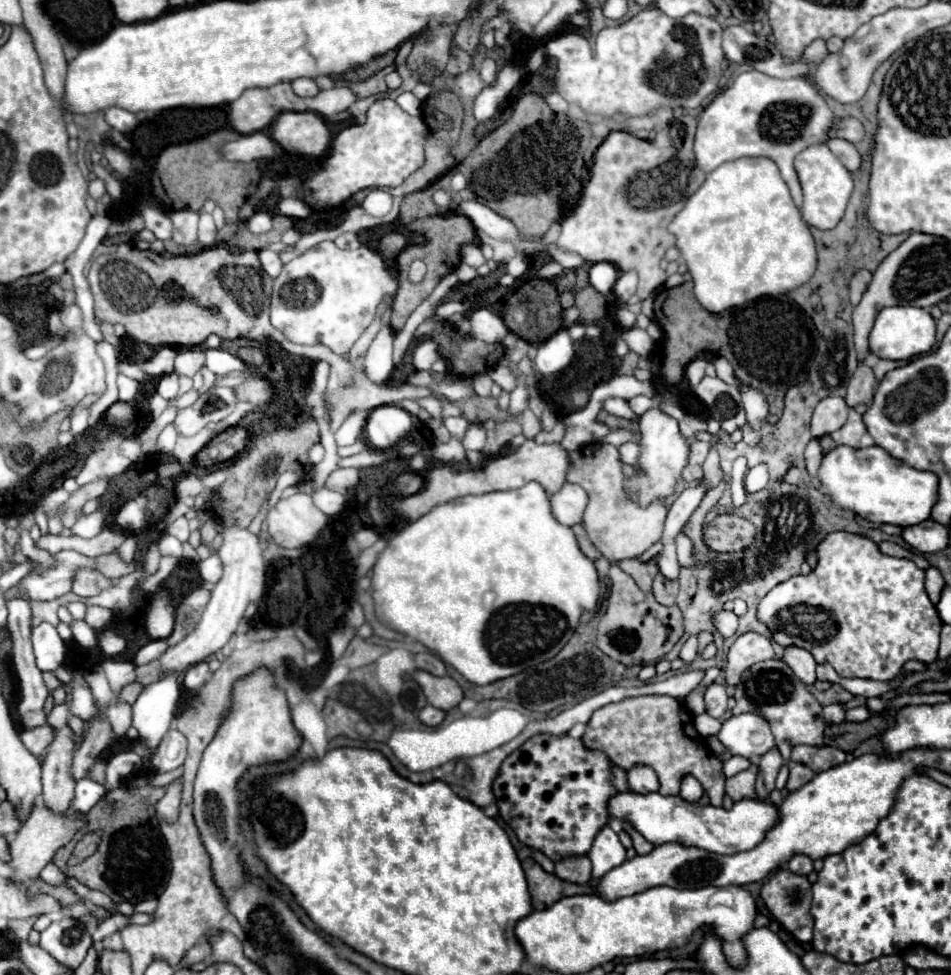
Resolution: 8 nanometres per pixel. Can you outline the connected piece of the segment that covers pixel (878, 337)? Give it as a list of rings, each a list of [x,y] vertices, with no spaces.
[[[887,307],[881,309],[873,331],[869,335],[871,353],[881,359],[911,359],[921,353],[929,353],[935,347],[935,319],[921,307]]]

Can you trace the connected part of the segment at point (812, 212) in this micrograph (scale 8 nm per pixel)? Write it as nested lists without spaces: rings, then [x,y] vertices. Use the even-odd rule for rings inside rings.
[[[813,145],[795,157],[795,169],[799,173],[799,181],[803,187],[803,219],[817,229],[833,229],[845,213],[847,201],[853,193],[853,179],[847,169],[843,169],[841,161],[827,149],[827,145]]]

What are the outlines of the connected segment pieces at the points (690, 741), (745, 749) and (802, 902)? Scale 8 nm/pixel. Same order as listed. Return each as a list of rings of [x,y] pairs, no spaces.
[[[663,695],[631,697],[597,709],[587,725],[583,743],[589,749],[605,751],[621,769],[649,765],[661,783],[675,783],[675,795],[683,775],[695,775],[707,791],[711,805],[721,807],[725,795],[725,775],[721,761],[711,753],[705,739],[693,727],[693,713],[677,699]]]
[[[743,713],[723,721],[717,739],[731,751],[731,755],[759,757],[775,749],[775,739],[763,717],[755,713]]]
[[[777,869],[761,887],[761,899],[765,901],[771,915],[795,935],[799,941],[813,939],[813,917],[811,917],[811,883],[807,877],[791,873],[789,869]]]

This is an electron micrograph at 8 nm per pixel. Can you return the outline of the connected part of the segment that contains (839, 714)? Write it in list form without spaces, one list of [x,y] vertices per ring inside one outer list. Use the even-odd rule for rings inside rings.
[[[833,703],[823,707],[823,717],[827,723],[845,723],[845,707],[841,703]]]

